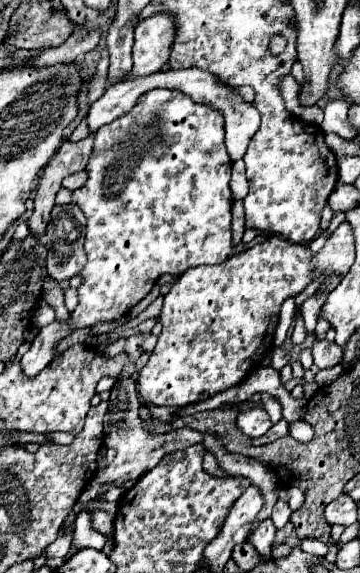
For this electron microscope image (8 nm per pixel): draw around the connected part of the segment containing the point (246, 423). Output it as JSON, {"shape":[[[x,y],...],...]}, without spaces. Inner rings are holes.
{"shape":[[[252,406],[252,408],[246,408],[238,414],[236,418],[236,426],[250,438],[258,438],[262,434],[266,434],[272,426],[266,410],[262,406]]]}

